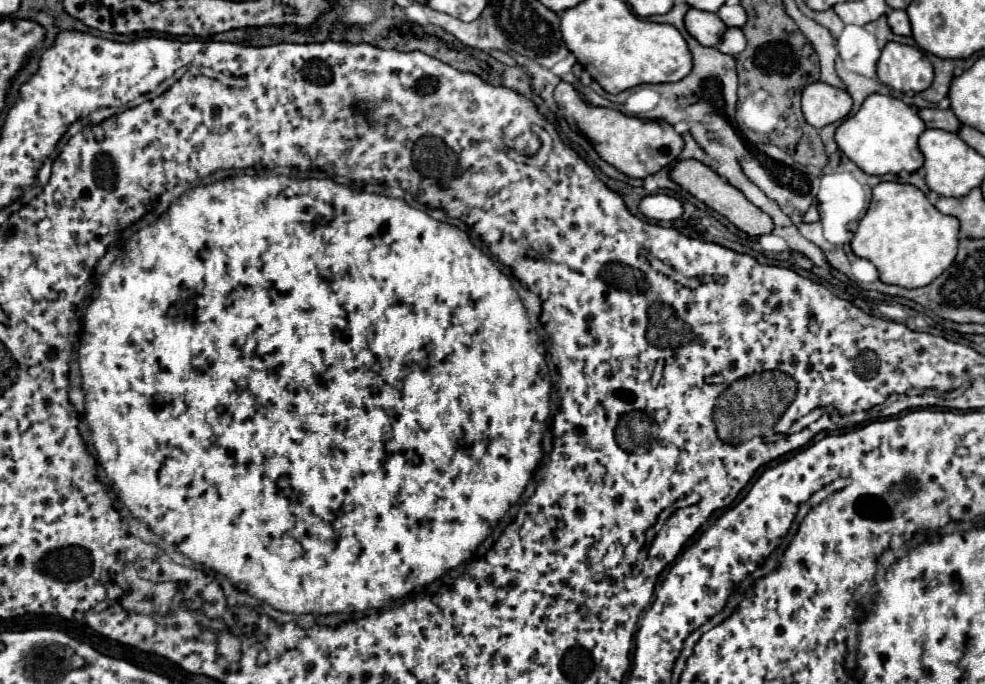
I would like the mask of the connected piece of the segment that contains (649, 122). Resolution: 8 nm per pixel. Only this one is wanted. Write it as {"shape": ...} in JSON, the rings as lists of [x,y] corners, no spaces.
{"shape":[[[562,81],[556,87],[554,101],[564,113],[564,119],[568,121],[568,125],[584,133],[592,141],[592,147],[598,151],[598,155],[628,177],[644,179],[646,175],[652,175],[662,167],[672,165],[684,147],[682,137],[672,129],[670,123],[662,119],[630,117],[606,107],[592,107],[580,99],[580,95],[574,91],[570,83]]]}

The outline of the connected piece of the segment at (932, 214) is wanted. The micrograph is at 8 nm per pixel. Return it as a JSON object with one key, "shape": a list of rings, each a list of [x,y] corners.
{"shape":[[[878,183],[872,189],[872,201],[850,243],[854,255],[868,259],[880,273],[880,281],[906,289],[926,287],[950,263],[958,249],[958,219],[936,211],[926,195],[904,183]]]}

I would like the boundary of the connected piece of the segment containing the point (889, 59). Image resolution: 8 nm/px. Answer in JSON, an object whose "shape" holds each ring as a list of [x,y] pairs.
{"shape":[[[888,43],[878,59],[878,79],[898,93],[920,93],[932,85],[934,67],[918,47]]]}

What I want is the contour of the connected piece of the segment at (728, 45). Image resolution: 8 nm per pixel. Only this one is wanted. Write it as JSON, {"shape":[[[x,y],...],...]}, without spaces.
{"shape":[[[730,27],[724,33],[724,37],[722,37],[722,41],[718,43],[716,49],[722,51],[722,53],[728,53],[728,55],[738,55],[740,51],[744,51],[744,47],[746,47],[744,33],[740,29],[736,29],[736,27]]]}

